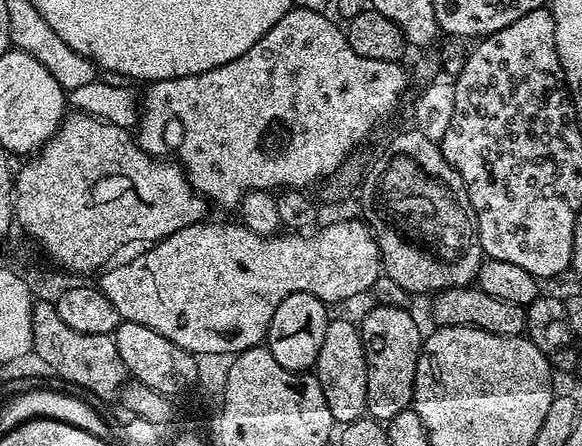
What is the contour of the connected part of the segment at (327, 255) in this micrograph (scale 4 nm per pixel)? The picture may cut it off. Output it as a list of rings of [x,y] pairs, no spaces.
[[[205,219],[197,223],[197,225],[182,227],[178,231],[174,231],[174,235],[163,237],[161,241],[157,241],[151,247],[145,248],[148,249],[145,253],[140,253],[137,257],[132,257],[129,261],[122,262],[121,265],[113,264],[111,267],[105,268],[99,274],[99,277],[101,277],[100,281],[98,280],[98,288],[106,295],[106,299],[110,299],[110,303],[114,303],[114,311],[118,311],[121,321],[142,323],[142,327],[150,327],[150,331],[158,331],[158,335],[166,335],[166,339],[170,339],[170,343],[182,347],[186,352],[193,355],[201,355],[200,353],[228,353],[227,355],[235,355],[247,349],[253,349],[267,338],[268,328],[274,319],[274,311],[278,311],[278,303],[282,303],[282,299],[286,299],[295,293],[309,293],[325,303],[348,301],[351,297],[360,297],[363,293],[367,294],[371,290],[373,283],[382,276],[378,243],[374,239],[371,229],[368,228],[363,220],[336,221],[333,225],[326,226],[325,229],[319,229],[317,228],[309,233],[304,231],[284,231],[279,235],[263,237],[254,231],[250,231],[247,224],[244,223],[240,223],[240,225],[219,225],[216,221]]]

